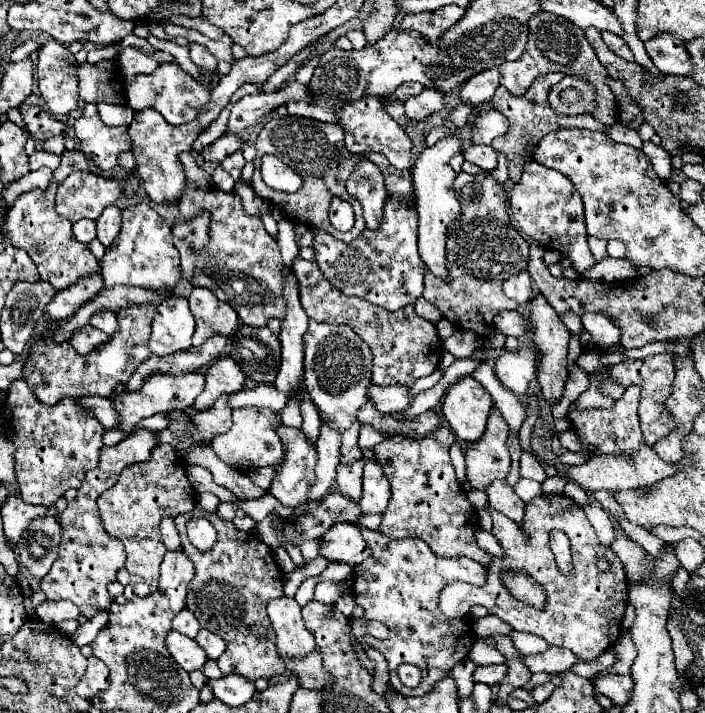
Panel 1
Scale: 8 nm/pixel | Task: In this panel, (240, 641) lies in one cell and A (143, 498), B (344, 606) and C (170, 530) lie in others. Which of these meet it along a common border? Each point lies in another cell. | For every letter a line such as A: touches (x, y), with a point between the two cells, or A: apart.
A: touches (186, 512)
B: apart
C: touches (177, 531)

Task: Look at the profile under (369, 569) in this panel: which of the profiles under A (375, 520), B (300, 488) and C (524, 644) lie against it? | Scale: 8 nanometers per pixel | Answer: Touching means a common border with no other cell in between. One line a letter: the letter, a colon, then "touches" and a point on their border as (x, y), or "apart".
A: touches (369, 528)
B: apart
C: apart

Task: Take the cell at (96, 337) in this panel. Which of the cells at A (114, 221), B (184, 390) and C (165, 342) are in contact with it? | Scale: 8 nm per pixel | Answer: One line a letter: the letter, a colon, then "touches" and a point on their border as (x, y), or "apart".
A: apart
B: apart
C: apart

